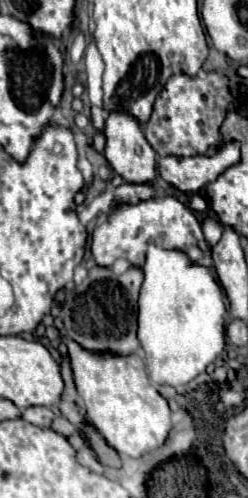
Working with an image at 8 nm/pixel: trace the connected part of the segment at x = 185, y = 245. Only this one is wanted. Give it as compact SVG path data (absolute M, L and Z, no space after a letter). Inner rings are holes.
M163 196L161 200L147 200L139 204L123 204L119 208L113 208L103 220L99 220L99 226L95 228L91 236L91 254L97 266L111 268L117 258L125 258L133 266L141 266L145 260L147 244L151 240L163 240L163 248L179 248L181 252L187 252L191 256L193 264L203 264L205 268L213 266L211 260L211 246L207 244L199 220L193 216L193 212L177 202L173 196Z

